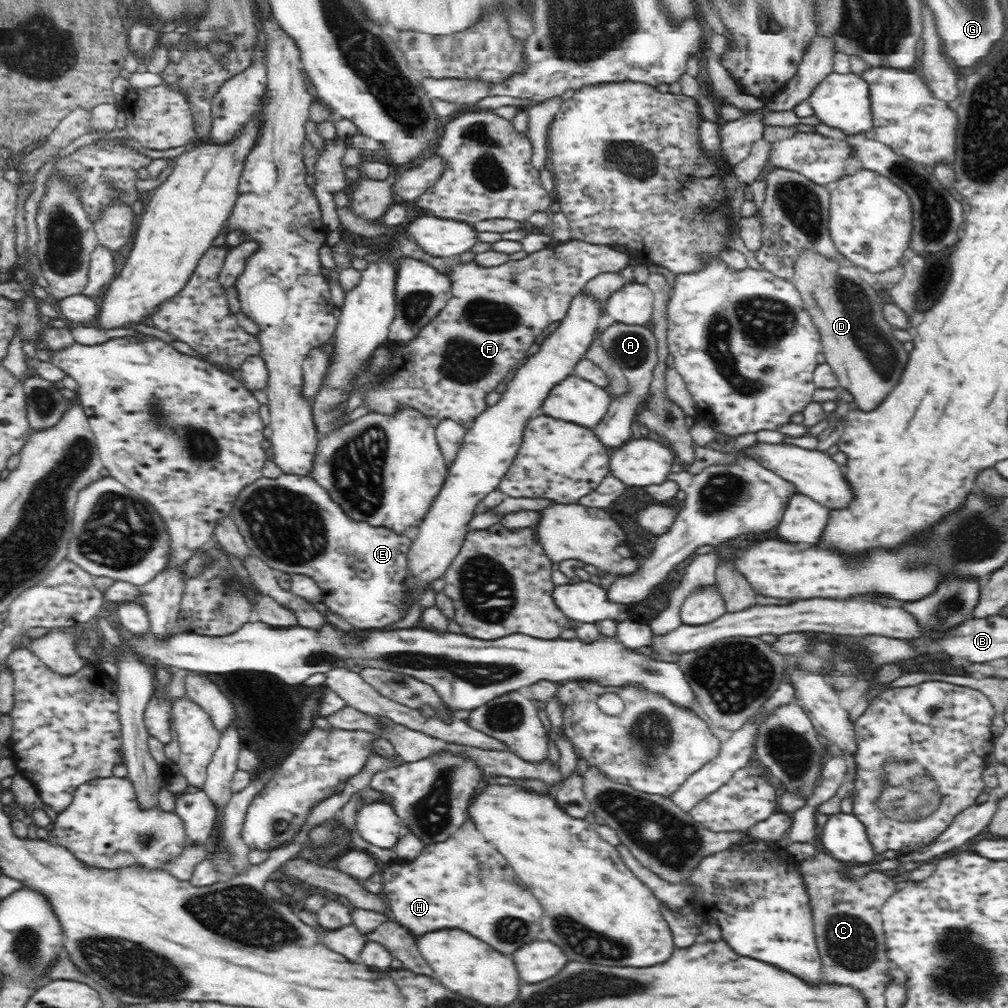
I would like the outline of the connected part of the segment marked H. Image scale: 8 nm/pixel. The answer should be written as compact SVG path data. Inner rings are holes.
M469 817L446 840L427 844L414 860L390 863L383 866L381 871L384 876L382 896L390 904L391 919L401 923L416 937L430 931L462 928L504 954L516 952L520 946L538 940L542 930L542 906L517 878L510 863L481 835Z

